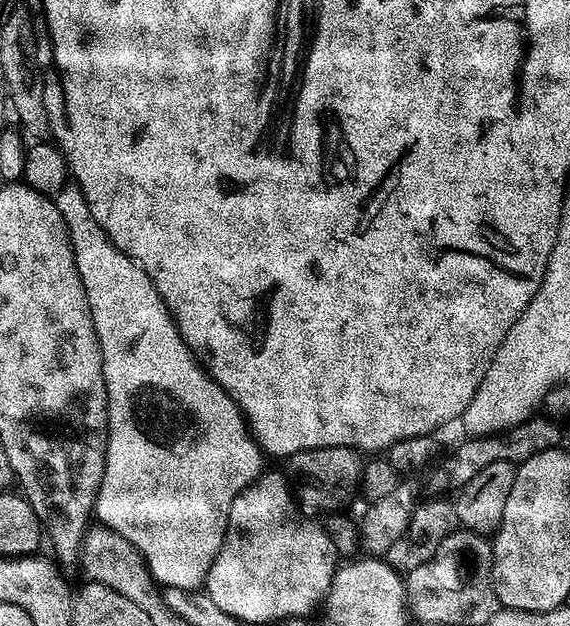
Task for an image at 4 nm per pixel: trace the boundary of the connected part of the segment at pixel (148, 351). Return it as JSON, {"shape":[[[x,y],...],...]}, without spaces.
{"shape":[[[67,182],[58,190],[55,203],[67,226],[71,250],[75,254],[75,266],[79,270],[79,278],[83,282],[83,290],[87,294],[87,306],[91,310],[91,318],[95,322],[95,330],[103,354],[103,378],[107,386],[107,402],[109,403],[109,437],[107,438],[107,454],[105,455],[105,473],[97,491],[96,519],[98,516],[101,519],[98,521],[104,527],[117,531],[138,548],[145,558],[146,566],[149,567],[149,573],[153,575],[158,585],[165,588],[200,589],[204,585],[206,574],[209,573],[209,567],[213,565],[213,557],[217,555],[225,540],[231,502],[252,480],[261,475],[266,467],[266,457],[263,455],[261,445],[257,443],[241,407],[207,375],[205,369],[198,364],[197,357],[193,355],[192,350],[186,346],[183,338],[177,333],[173,315],[159,298],[151,278],[147,278],[147,274],[142,272],[136,259],[129,252],[119,251],[107,238],[107,234],[103,234],[99,222],[95,222],[95,218],[91,218],[91,210],[87,210],[87,198],[83,198],[79,186]]]}

